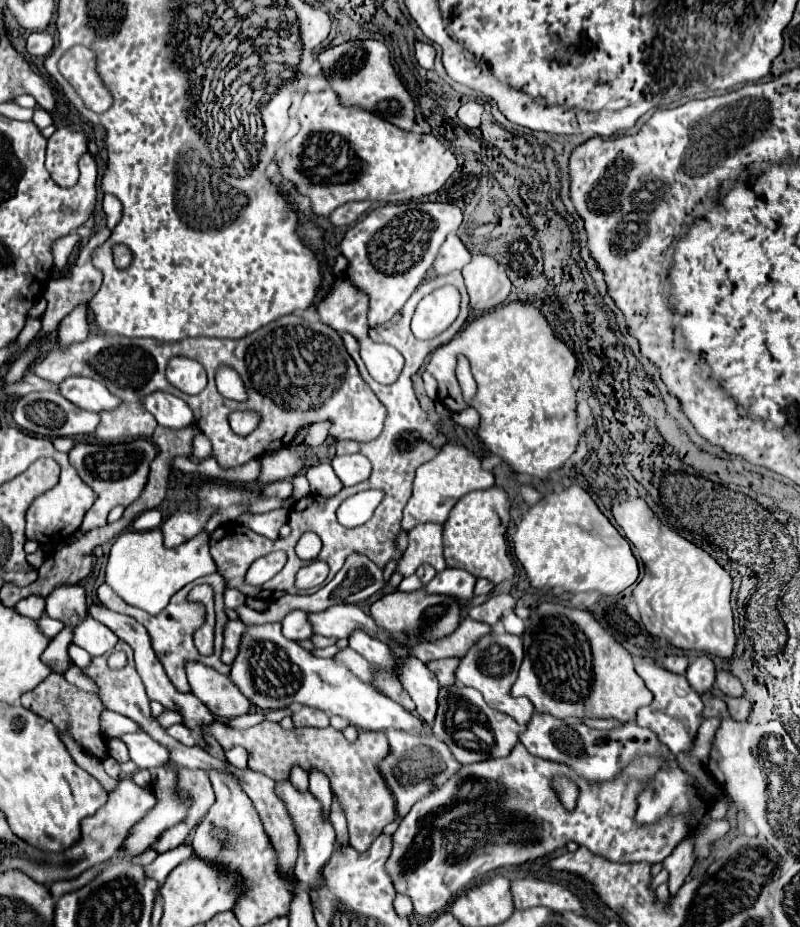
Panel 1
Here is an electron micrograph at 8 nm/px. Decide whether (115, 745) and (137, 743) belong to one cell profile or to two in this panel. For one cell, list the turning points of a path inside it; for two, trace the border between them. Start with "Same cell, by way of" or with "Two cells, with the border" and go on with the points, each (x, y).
Two cells, with the border (119, 737), (119, 740), (122, 740), (126, 747), (128, 748), (130, 759)

